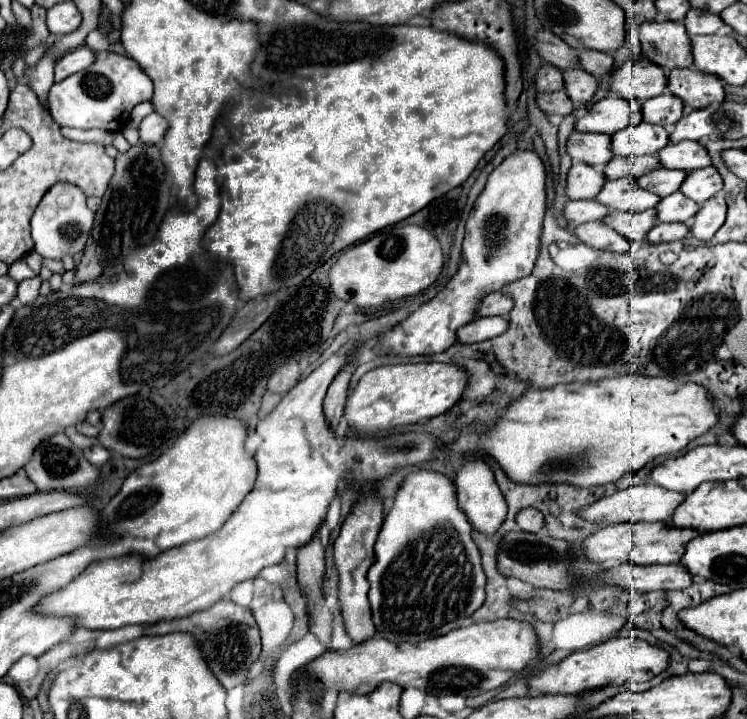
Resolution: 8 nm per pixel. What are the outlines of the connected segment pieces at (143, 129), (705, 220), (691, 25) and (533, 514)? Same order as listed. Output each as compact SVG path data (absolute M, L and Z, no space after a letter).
M151 112L143 122L139 124L139 136L145 144L159 144L163 142L167 132L167 120L161 118L157 112Z
M719 192L711 200L707 200L695 214L691 234L701 242L709 242L723 222L725 222L725 194Z
M691 8L689 14L685 16L685 28L689 36L697 34L715 34L725 22L721 20L719 14L713 12L701 12L699 8Z
M525 508L525 510L521 510L519 514L517 514L517 526L521 528L521 530L525 530L525 532L541 532L543 530L543 526L545 526L545 518L543 518L543 514L539 512L539 510L535 510L535 508Z

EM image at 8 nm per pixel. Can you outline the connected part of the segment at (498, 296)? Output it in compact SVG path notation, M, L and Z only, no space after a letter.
M491 292L479 304L477 316L479 318L483 318L483 316L505 316L511 308L513 308L513 300L509 296L505 296L503 292Z

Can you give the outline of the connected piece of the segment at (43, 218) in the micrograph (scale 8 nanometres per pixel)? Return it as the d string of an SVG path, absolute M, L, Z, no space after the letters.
M57 182L39 202L33 218L31 218L31 234L35 240L35 252L43 258L61 260L63 254L77 254L85 248L89 232L93 228L95 212L87 206L87 196L81 194L81 188L69 182Z

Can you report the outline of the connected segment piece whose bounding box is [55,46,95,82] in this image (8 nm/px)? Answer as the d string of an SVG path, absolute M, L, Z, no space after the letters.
M81 46L81 48L67 52L55 64L55 82L61 82L71 74L89 68L89 64L93 64L93 60L95 60L95 52L89 50L87 46Z

